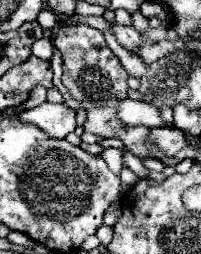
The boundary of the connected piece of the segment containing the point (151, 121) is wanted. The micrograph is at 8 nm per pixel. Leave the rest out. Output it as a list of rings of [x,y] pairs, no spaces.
[[[126,98],[120,104],[118,116],[124,124],[130,124],[130,126],[136,126],[136,124],[142,124],[146,128],[166,126],[166,122],[162,120],[160,110],[156,106],[150,106],[146,102],[138,102],[138,100],[130,100],[130,98]]]

